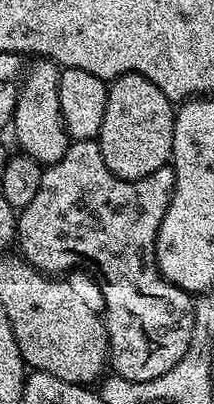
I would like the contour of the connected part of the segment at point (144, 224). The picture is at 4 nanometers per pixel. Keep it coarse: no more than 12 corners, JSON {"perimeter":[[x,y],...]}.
{"perimeter":[[72,140],[19,209],[19,255],[83,270],[108,359],[162,378],[194,334],[193,293],[156,265],[165,166],[118,178]]}

